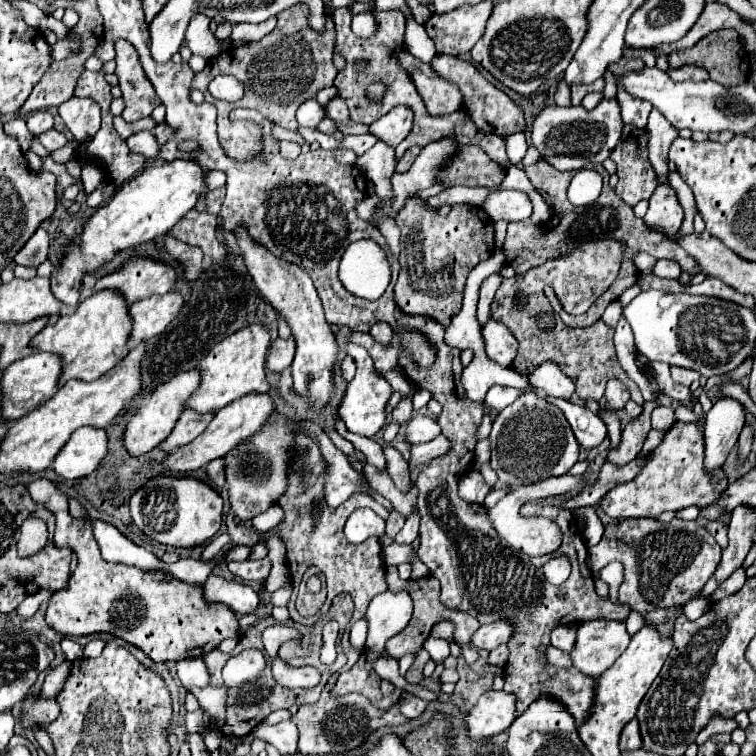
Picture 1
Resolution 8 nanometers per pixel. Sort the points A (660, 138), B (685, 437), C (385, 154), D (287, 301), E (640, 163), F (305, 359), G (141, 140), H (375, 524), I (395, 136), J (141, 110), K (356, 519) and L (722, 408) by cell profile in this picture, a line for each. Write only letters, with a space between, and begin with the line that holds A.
A
B
C
D F
E
G
H K
I
J
L

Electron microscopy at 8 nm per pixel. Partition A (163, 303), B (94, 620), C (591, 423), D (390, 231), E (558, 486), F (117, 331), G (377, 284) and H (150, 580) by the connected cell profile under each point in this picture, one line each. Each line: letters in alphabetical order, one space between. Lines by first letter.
A
B H
C
D
E
F
G

